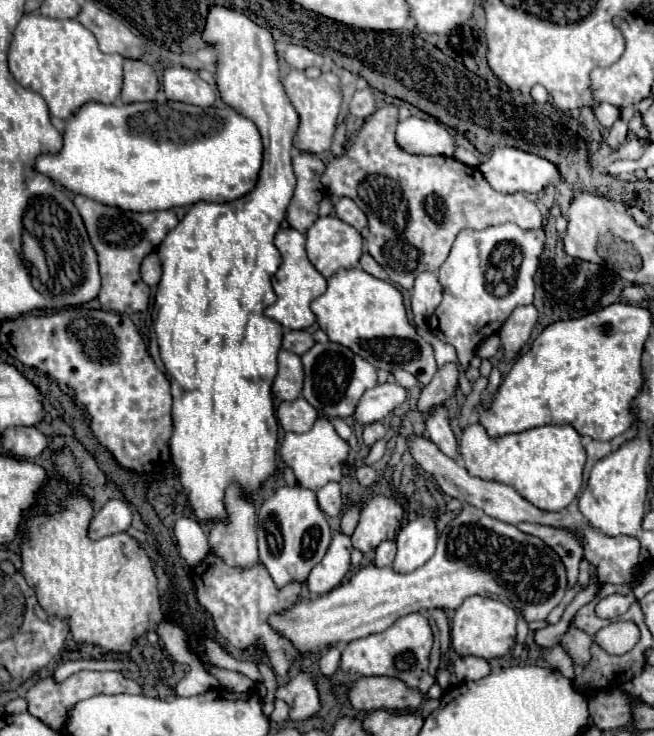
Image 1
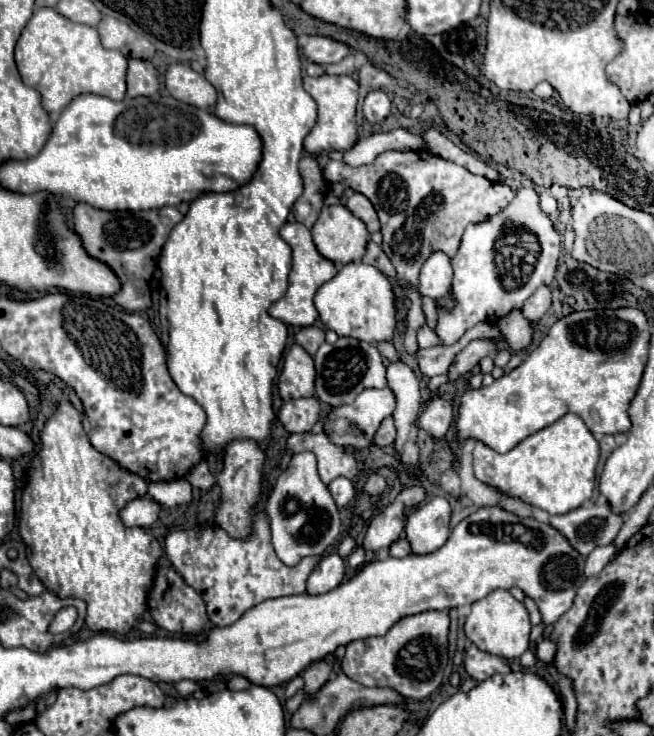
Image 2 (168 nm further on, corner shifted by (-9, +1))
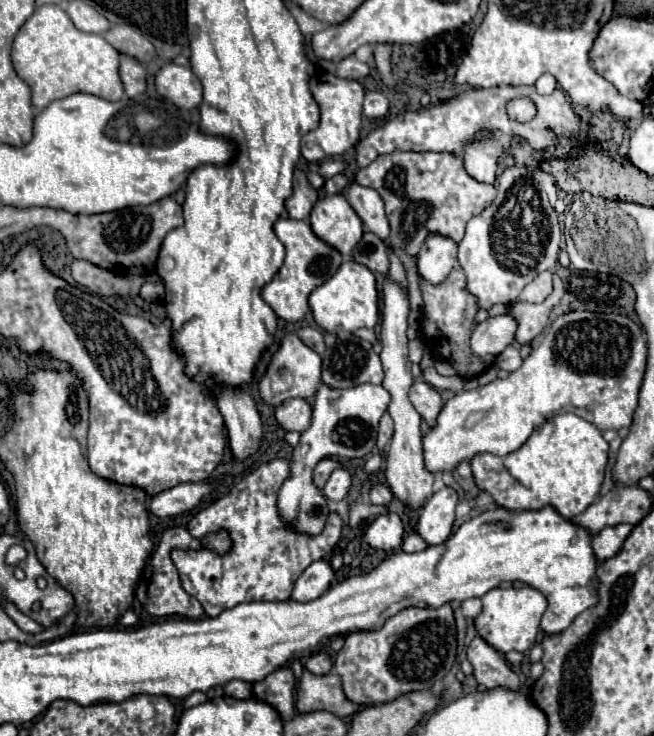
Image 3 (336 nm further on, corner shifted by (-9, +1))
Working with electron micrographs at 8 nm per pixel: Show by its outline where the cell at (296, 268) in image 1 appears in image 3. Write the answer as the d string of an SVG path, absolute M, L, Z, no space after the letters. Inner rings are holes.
M282 217L274 223L276 237L286 247L286 259L280 271L274 275L270 283L262 287L262 299L274 309L274 313L286 321L300 321L310 309L308 309L308 295L322 283L326 283L340 267L342 255L314 235L308 221L296 221L290 217Z

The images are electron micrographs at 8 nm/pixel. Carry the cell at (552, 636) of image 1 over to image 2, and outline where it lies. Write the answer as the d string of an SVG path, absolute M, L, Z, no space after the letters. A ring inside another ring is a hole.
M544 639L544 641L538 643L538 647L536 647L536 657L538 657L540 661L548 663L548 661L554 659L554 655L556 655L556 641L554 641L554 639Z

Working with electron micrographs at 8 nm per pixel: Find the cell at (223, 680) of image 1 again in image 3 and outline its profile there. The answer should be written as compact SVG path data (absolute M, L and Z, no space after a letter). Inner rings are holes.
M230 681L224 687L224 691L226 691L226 695L236 697L236 699L250 699L252 697L252 685L246 681Z

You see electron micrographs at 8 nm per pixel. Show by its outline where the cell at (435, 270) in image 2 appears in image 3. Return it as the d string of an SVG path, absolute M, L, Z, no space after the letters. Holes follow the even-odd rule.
M428 233L418 253L418 275L428 283L442 283L456 265L456 247L456 241L446 235Z

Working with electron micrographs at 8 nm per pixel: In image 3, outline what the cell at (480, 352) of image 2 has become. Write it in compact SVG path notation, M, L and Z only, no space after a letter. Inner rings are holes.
M510 313L488 317L482 321L470 339L474 355L500 355L516 337L518 323Z

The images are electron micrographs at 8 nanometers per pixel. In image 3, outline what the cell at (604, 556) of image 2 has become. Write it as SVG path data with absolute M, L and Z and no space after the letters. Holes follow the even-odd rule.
M620 523L620 525L612 525L612 527L604 527L600 533L594 535L592 547L594 553L598 557L598 561L606 561L612 555L618 553L618 547L622 547L626 535L632 531L632 525L628 523Z

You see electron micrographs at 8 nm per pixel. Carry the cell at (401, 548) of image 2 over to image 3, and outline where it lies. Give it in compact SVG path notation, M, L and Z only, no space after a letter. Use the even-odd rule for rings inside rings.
M412 533L412 535L408 535L406 539L404 539L404 543L402 543L402 549L406 551L406 553L414 553L414 551L424 551L428 547L428 543L418 535L418 533Z

